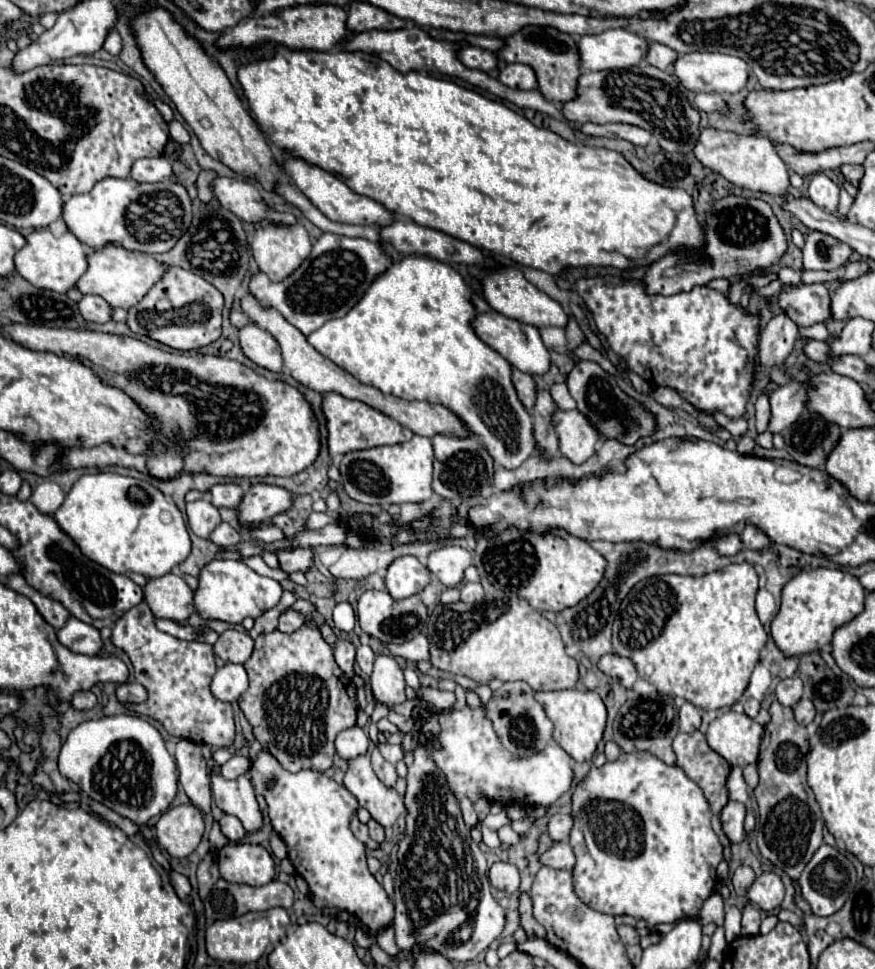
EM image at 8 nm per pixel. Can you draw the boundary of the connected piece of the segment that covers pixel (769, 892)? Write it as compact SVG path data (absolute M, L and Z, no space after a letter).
M769 871L769 873L761 873L755 879L755 883L749 887L747 901L751 901L759 909L771 913L781 905L783 895L785 895L785 889L783 889L781 877L773 871Z

